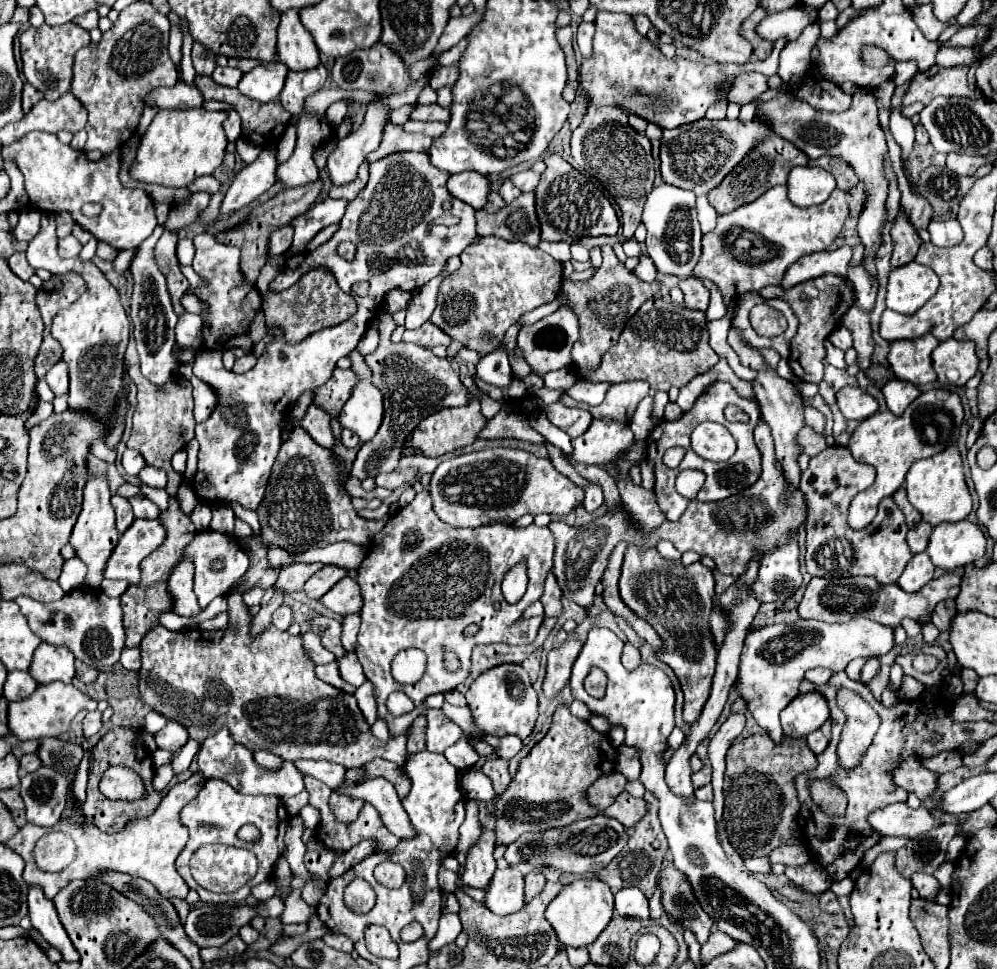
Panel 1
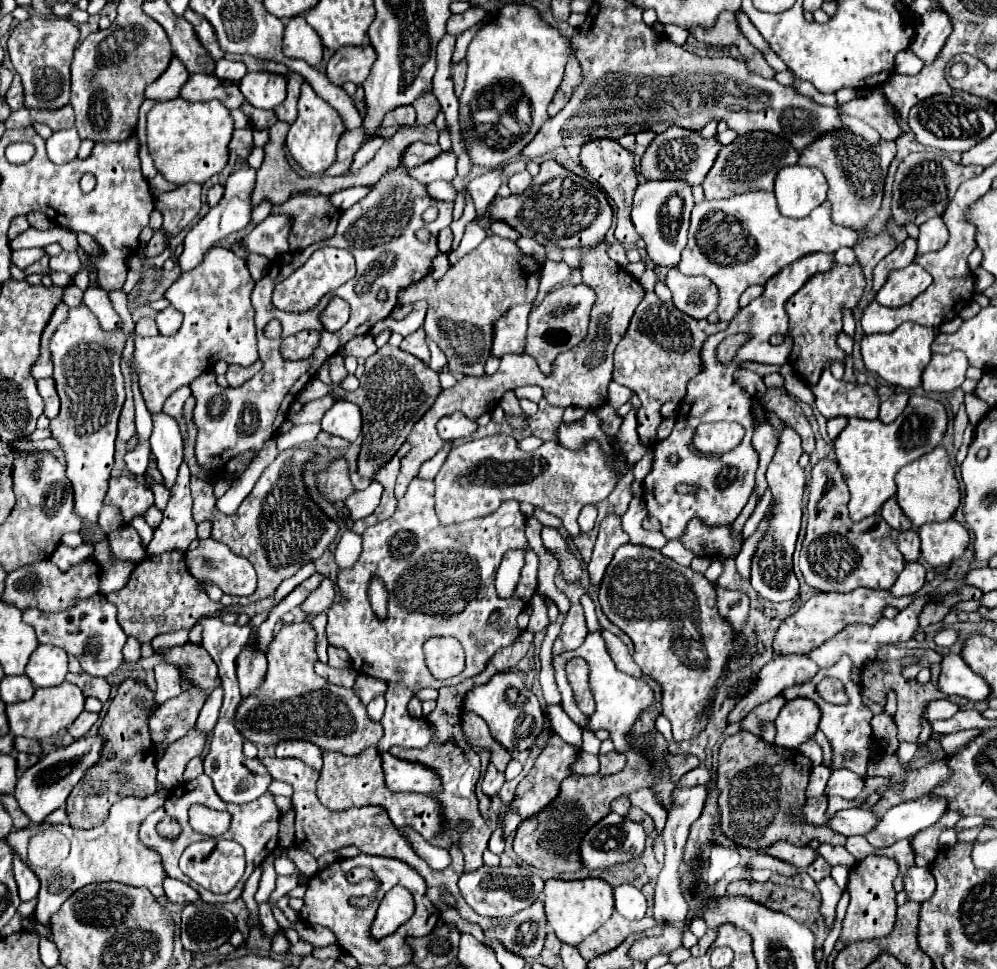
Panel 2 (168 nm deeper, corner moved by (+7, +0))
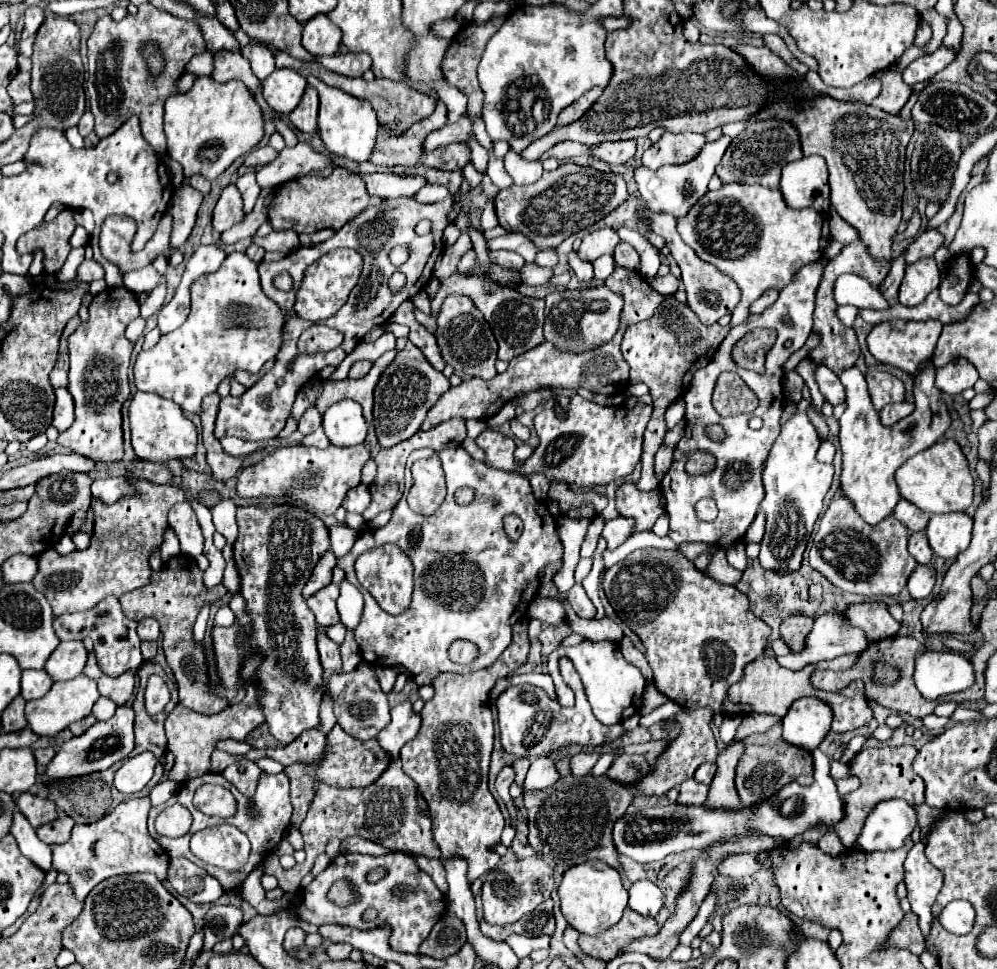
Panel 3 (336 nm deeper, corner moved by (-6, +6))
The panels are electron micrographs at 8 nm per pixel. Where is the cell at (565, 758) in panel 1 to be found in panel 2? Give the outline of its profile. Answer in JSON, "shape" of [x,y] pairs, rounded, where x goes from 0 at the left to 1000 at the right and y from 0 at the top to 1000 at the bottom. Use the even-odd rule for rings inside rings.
{"shape":[[[554,759],[550,769],[546,771],[546,775],[538,781],[538,787],[536,792],[532,794],[532,798],[522,806],[520,814],[518,814],[518,833],[520,833],[520,839],[524,845],[528,843],[534,843],[538,839],[542,839],[554,825],[558,825],[560,816],[562,816],[562,808],[566,802],[572,800],[572,789],[578,785],[580,781],[580,773],[566,767],[560,759]]]}

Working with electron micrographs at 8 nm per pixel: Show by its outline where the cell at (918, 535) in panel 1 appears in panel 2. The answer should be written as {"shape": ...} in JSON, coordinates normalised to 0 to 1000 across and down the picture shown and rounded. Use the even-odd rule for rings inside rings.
{"shape":[[[919,546],[903,550],[903,554],[901,554],[901,567],[903,567],[903,571],[907,573],[907,577],[911,581],[923,577],[923,554],[921,554]]]}

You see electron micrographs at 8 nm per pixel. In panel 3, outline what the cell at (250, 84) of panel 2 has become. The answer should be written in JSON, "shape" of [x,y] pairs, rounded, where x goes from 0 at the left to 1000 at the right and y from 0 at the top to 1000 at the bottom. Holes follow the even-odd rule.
{"shape":[[[276,71],[268,82],[262,84],[262,96],[266,104],[280,119],[290,119],[298,110],[306,90],[306,79],[294,71]]]}

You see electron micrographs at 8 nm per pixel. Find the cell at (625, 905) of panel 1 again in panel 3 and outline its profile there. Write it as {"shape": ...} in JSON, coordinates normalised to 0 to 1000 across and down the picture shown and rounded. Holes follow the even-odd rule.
{"shape":[[[637,909],[631,915],[631,936],[641,944],[657,946],[665,936],[665,922],[655,909]]]}

